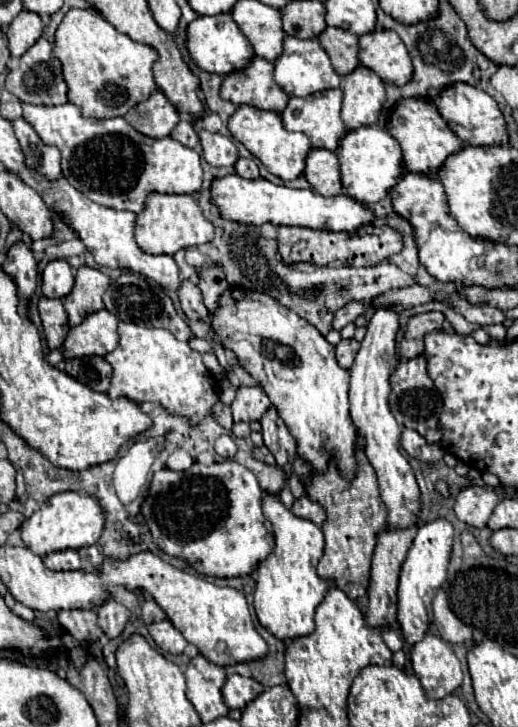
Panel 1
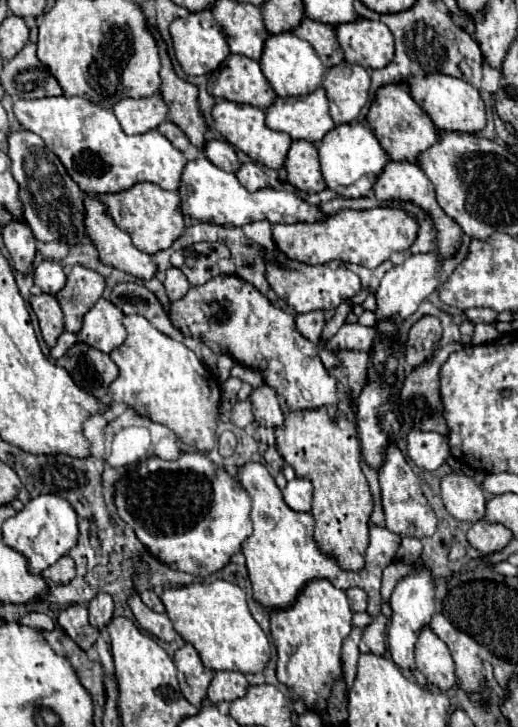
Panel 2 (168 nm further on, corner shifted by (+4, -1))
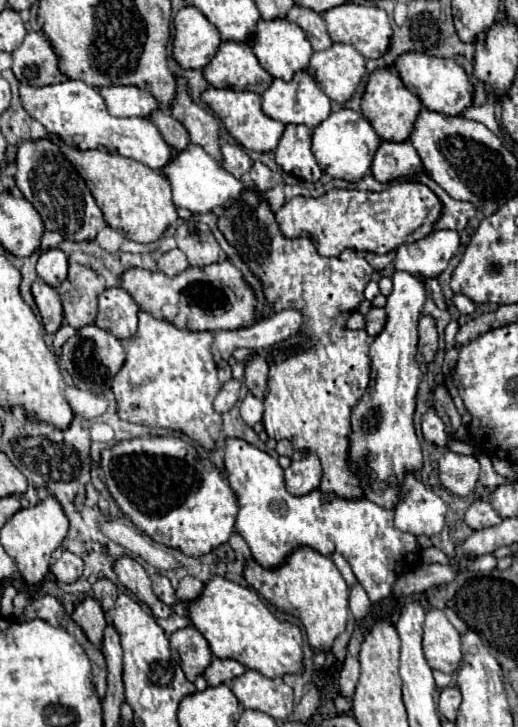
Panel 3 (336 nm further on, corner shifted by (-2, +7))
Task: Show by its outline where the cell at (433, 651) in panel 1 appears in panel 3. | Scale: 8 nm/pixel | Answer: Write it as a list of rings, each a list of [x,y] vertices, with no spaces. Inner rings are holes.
[[[428,609],[424,621],[424,657],[432,669],[454,673],[460,667],[460,633],[440,609]]]

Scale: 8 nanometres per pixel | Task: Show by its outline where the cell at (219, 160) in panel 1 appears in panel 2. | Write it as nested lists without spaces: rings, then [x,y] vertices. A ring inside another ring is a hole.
[[[210,141],[206,143],[204,155],[220,169],[228,171],[228,173],[236,173],[240,169],[240,161],[236,157],[236,149],[226,143],[226,141]]]

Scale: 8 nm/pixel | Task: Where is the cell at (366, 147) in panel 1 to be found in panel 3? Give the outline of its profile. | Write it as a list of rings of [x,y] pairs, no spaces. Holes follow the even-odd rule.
[[[336,109],[326,121],[322,121],[318,127],[314,127],[312,133],[312,153],[324,173],[328,173],[334,179],[344,179],[348,183],[358,183],[366,177],[366,173],[372,167],[372,157],[376,155],[376,149],[380,147],[382,139],[370,125],[370,121],[352,109]]]

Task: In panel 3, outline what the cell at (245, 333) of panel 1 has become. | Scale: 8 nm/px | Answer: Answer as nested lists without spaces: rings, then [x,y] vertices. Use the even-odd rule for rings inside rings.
[[[230,261],[208,267],[188,267],[176,277],[150,273],[146,269],[128,269],[122,275],[122,289],[132,295],[142,311],[148,311],[156,319],[174,323],[178,329],[234,331],[250,327],[258,321],[256,293]]]

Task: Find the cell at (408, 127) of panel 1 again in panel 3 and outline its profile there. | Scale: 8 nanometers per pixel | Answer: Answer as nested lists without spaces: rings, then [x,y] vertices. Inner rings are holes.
[[[376,69],[366,85],[366,93],[362,97],[362,115],[370,121],[374,131],[382,141],[408,141],[414,129],[414,123],[422,111],[420,99],[404,87],[400,77],[390,69]]]

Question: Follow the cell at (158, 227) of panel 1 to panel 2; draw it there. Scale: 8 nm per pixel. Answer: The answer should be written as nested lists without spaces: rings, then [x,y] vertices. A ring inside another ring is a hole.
[[[140,181],[140,183],[134,183],[126,191],[112,193],[112,195],[110,193],[94,195],[94,199],[104,203],[106,215],[110,215],[110,209],[120,209],[114,217],[118,229],[126,231],[132,237],[134,245],[148,255],[154,255],[156,251],[168,249],[184,233],[184,215],[178,209],[180,197],[176,191],[164,191],[162,187],[158,187],[154,183]]]

